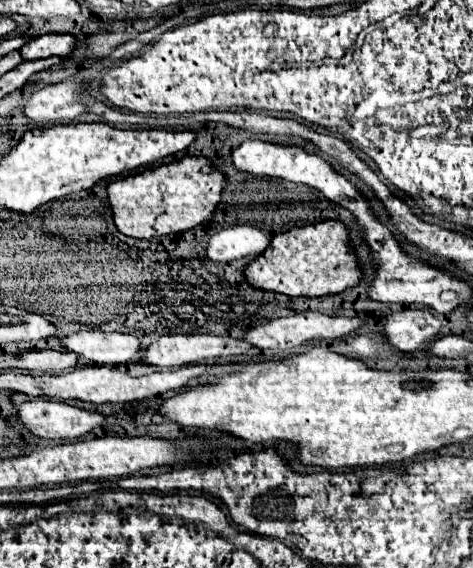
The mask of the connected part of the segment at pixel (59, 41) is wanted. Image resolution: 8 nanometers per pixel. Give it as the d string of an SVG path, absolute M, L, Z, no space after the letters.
M43 34L37 38L31 38L21 46L21 58L27 60L43 60L51 56L65 58L73 52L75 38L71 34Z

